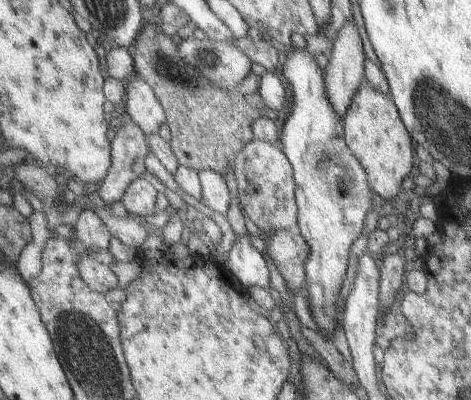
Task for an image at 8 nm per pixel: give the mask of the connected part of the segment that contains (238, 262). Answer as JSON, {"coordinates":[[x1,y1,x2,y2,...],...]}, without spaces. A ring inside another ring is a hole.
{"coordinates":[[249,234,235,242,230,250,227,267,245,287,271,288,271,270,263,254,251,242]]}

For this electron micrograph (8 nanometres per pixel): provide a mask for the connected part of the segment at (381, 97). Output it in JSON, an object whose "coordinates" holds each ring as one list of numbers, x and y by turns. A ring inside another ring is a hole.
{"coordinates":[[367,80,361,82,344,116,345,140,356,154,367,175,368,185,377,193,380,202,397,194,401,180,411,172,411,140,396,106,385,94,371,86]]}

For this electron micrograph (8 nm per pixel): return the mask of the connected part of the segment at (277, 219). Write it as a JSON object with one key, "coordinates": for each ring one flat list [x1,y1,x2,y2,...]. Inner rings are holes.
{"coordinates":[[254,138,236,156,235,174,245,213,261,232,271,233,277,229,299,231,294,166,283,148,276,143]]}

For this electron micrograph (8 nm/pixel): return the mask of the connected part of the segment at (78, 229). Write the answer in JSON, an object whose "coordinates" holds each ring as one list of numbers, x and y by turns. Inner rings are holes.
{"coordinates":[[83,210,73,228,76,235,75,244,81,254,87,255,85,248,91,248,91,246,94,246,95,251,98,248,109,248,111,231,97,212]]}

